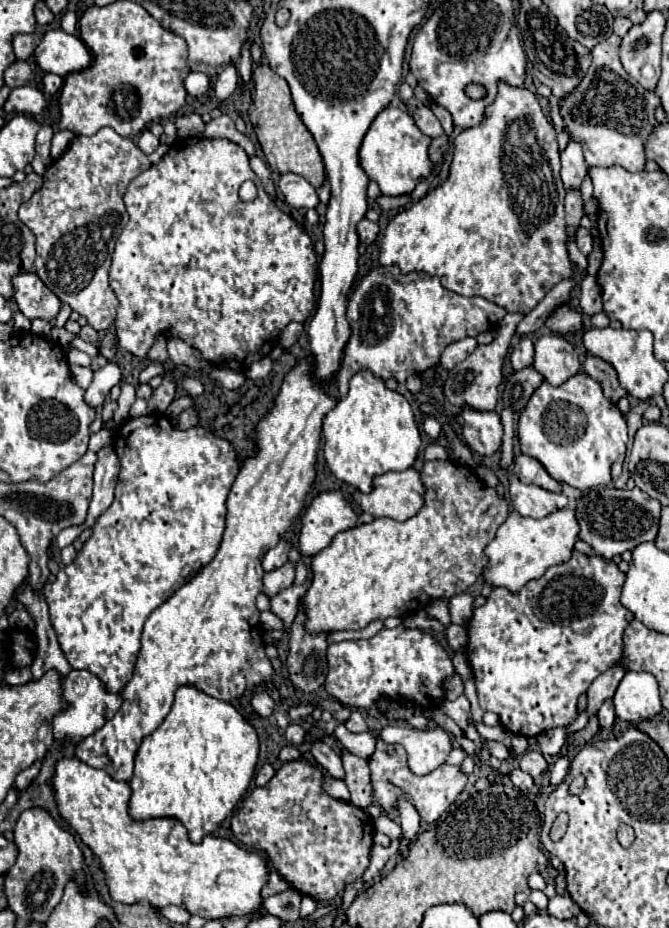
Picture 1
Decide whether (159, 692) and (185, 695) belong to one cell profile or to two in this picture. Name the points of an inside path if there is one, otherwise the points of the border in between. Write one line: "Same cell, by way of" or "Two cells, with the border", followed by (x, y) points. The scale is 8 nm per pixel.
Two cells, with the border (142, 744), (143, 739), (150, 736), (152, 732), (155, 732), (170, 713), (175, 700), (176, 690), (180, 686), (193, 686), (212, 698), (232, 702)

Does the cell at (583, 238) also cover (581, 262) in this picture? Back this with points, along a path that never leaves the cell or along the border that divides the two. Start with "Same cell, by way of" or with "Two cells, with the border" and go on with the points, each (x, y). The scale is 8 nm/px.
Two cells, with the border (574, 236), (578, 250), (580, 250), (580, 252), (582, 252), (582, 254), (584, 254), (584, 256), (587, 257)

